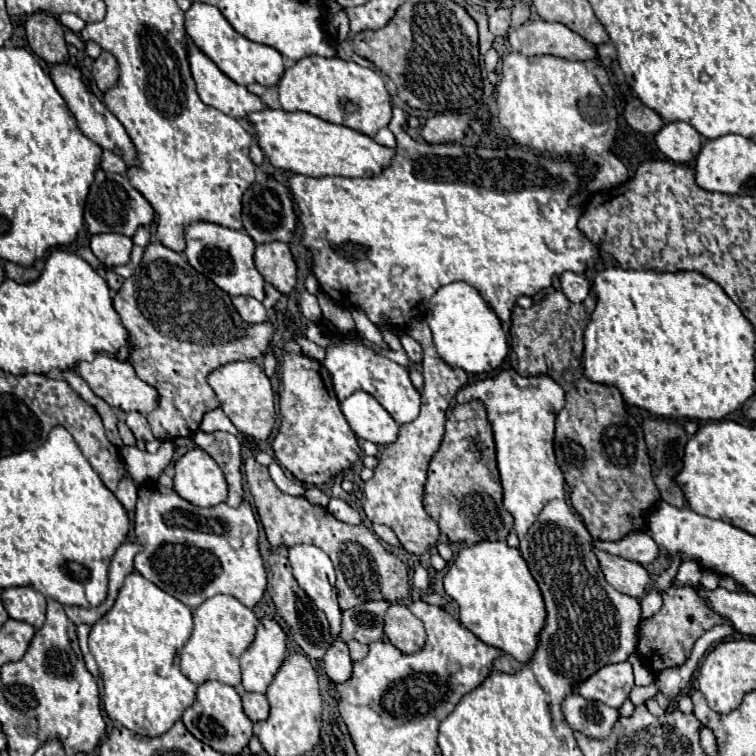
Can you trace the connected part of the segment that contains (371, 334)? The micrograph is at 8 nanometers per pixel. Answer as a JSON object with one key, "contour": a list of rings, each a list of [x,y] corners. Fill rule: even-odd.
{"contour":[[[350,308],[350,312],[352,312],[352,318],[354,318],[354,322],[356,322],[356,332],[358,332],[360,338],[366,338],[366,340],[370,340],[370,342],[374,342],[374,344],[378,344],[378,346],[382,346],[382,348],[388,348],[388,346],[384,344],[384,340],[382,340],[382,334],[380,334],[378,328],[368,320],[368,316],[366,316],[366,312],[364,312],[362,308]]]}

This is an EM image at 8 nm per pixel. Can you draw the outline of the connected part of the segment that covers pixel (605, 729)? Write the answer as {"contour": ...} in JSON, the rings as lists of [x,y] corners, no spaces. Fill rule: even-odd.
{"contour":[[[572,692],[564,700],[562,712],[572,730],[578,730],[588,738],[598,738],[598,740],[608,738],[612,726],[620,718],[616,708],[610,708],[594,700],[586,700],[578,692]]]}

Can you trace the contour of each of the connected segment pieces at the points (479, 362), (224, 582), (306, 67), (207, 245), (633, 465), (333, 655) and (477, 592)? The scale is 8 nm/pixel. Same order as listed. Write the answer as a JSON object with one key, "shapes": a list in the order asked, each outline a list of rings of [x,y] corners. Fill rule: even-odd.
{"shapes":[[[[452,282],[442,286],[430,300],[426,320],[440,358],[452,368],[462,368],[468,374],[484,374],[496,370],[508,354],[506,334],[498,316],[486,304],[480,292],[476,292],[476,288],[466,282]]],[[[160,484],[140,486],[132,536],[138,544],[142,544],[142,550],[134,556],[134,568],[146,580],[154,582],[158,588],[176,596],[190,608],[200,606],[206,598],[216,594],[234,596],[246,608],[254,608],[266,590],[267,571],[258,552],[258,522],[246,500],[240,508],[230,508],[228,504],[220,504],[216,508],[198,508],[180,498],[172,488]]],[[[306,56],[294,66],[286,68],[278,84],[278,96],[282,110],[286,112],[308,112],[326,122],[358,130],[370,138],[380,128],[386,128],[392,120],[390,94],[382,76],[372,68],[364,68],[356,62],[346,62],[336,56]]],[[[192,222],[186,230],[186,258],[188,262],[204,276],[208,276],[218,288],[232,296],[254,296],[264,300],[264,278],[254,266],[254,248],[252,238],[242,230],[230,230],[210,222]]],[[[562,292],[548,294],[540,304],[534,304],[528,310],[516,306],[512,310],[512,326],[510,326],[512,352],[508,356],[508,362],[520,376],[546,374],[564,388],[566,404],[556,416],[554,452],[558,466],[564,474],[564,480],[570,486],[570,502],[574,510],[582,516],[584,526],[594,538],[616,542],[632,530],[646,528],[646,514],[660,500],[660,492],[650,474],[650,458],[646,452],[642,426],[636,422],[634,416],[630,416],[624,410],[626,406],[622,394],[614,386],[590,382],[582,374],[582,354],[584,354],[582,336],[588,320],[590,314],[584,310],[584,306],[570,302]]],[[[334,640],[322,658],[322,666],[332,682],[348,680],[352,676],[352,660],[348,654],[348,646],[342,640]]],[[[490,540],[466,546],[456,554],[454,562],[448,566],[442,584],[446,594],[458,604],[462,626],[466,626],[478,640],[482,640],[492,648],[502,650],[520,664],[526,664],[532,658],[538,646],[538,634],[546,620],[546,610],[540,588],[536,586],[524,558],[516,548],[506,546],[506,542],[490,542]]]]}

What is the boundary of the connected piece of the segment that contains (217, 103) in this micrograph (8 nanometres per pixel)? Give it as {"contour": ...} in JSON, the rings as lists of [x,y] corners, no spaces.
{"contour":[[[188,38],[188,42],[186,42],[186,52],[188,52],[190,72],[192,72],[192,78],[194,78],[194,82],[196,82],[196,92],[198,92],[198,96],[200,96],[200,100],[202,100],[204,104],[208,104],[208,106],[212,106],[212,108],[216,108],[216,110],[220,110],[220,112],[236,118],[236,120],[244,120],[250,112],[266,108],[258,96],[250,94],[244,86],[240,86],[240,84],[236,84],[234,80],[230,80],[190,38]]]}

